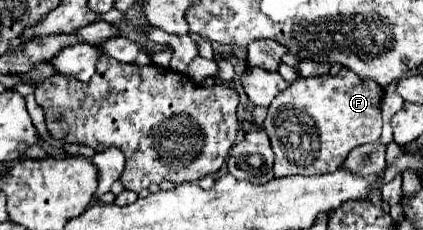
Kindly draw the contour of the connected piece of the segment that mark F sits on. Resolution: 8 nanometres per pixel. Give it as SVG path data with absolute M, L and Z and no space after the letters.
M343 68L337 76L301 78L279 92L269 106L263 122L275 152L275 178L283 176L321 176L335 172L347 158L349 150L359 144L381 138L381 102L385 90L373 80L363 80Z

